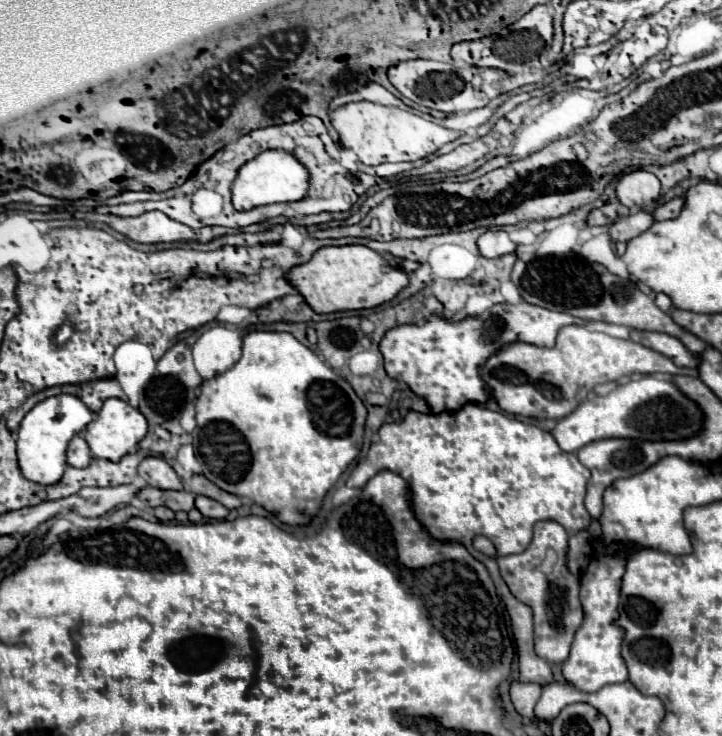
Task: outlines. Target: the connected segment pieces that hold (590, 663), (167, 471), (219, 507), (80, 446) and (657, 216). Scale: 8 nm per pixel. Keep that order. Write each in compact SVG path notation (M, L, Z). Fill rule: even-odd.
M607 554L595 556L581 576L581 604L585 610L585 620L575 634L571 654L563 662L563 678L573 688L581 692L597 692L605 684L625 682L627 668L621 658L621 640L623 630L613 624L617 616L619 602L619 582L625 572L625 556L623 554Z
M149 456L139 464L137 472L147 486L155 486L155 488L163 488L163 490L183 490L181 478L167 464L165 458Z
M197 496L197 498L195 498L195 508L197 508L205 518L215 518L215 520L223 520L223 518L227 518L227 514L229 514L229 510L227 510L223 504L219 504L217 500L207 498L207 496Z
M73 436L67 448L67 464L75 468L85 468L91 462L91 450L81 436Z
M673 198L673 200L669 200L669 202L661 204L659 208L655 208L651 216L653 216L653 220L655 220L655 222L661 222L661 220L671 220L671 218L679 216L681 208L683 208L683 198Z

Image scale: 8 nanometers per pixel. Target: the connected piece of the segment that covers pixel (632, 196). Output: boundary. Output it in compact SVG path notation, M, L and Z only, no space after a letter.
M633 170L621 176L617 182L617 198L623 206L639 206L647 200L657 200L661 184L655 174L647 170Z

